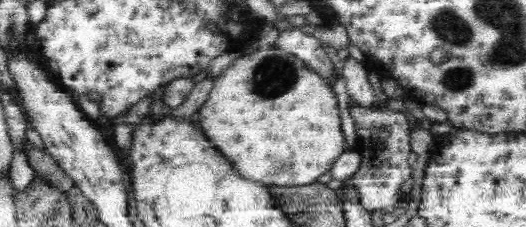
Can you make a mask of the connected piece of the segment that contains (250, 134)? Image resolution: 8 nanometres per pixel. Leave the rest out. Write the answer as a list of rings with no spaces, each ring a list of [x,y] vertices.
[[[265,47],[251,55],[241,55],[212,81],[207,101],[200,107],[195,121],[208,143],[219,149],[239,175],[251,177],[253,181],[265,183],[265,186],[295,187],[309,185],[319,179],[344,153],[345,141],[339,129],[339,114],[337,98],[331,88],[307,71],[298,59],[281,53],[275,47]]]

